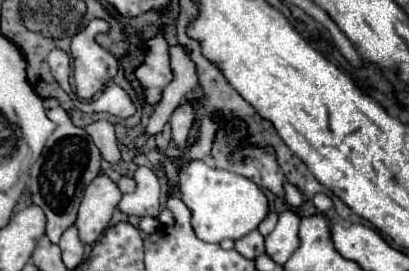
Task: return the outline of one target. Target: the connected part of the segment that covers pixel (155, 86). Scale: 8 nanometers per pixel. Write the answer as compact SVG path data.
M162 35L148 41L146 59L144 59L142 67L136 69L136 77L138 77L140 85L144 87L148 103L156 105L160 101L162 89L172 81L168 45Z

